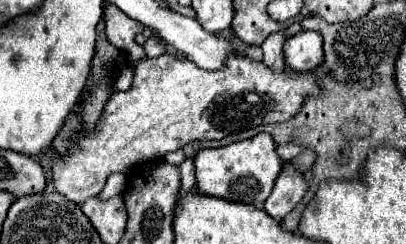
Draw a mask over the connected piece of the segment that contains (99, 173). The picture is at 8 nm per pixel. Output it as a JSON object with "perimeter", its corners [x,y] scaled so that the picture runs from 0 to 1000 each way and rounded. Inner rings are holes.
{"perimeter":[[[411,217],[382,242],[347,242],[333,266],[333,324],[323,365],[278,381],[278,398],[259,430],[259,463],[239,512],[239,537],[229,553],[190,553],[190,594],[175,611],[175,635],[131,668],[135,775],[165,824],[180,824],[200,848],[219,807],[234,807],[254,775],[273,709],[308,709],[313,693],[362,652],[401,643],[416,619],[436,619],[466,578],[549,570],[569,545],[603,537],[633,512],[712,496],[736,455],[746,406],[771,381],[786,381],[771,307],[741,307],[717,283],[677,299],[648,258],[628,258],[603,225],[569,234],[564,266],[554,266],[554,283],[544,291],[505,291],[456,234],[431,234]]]}

